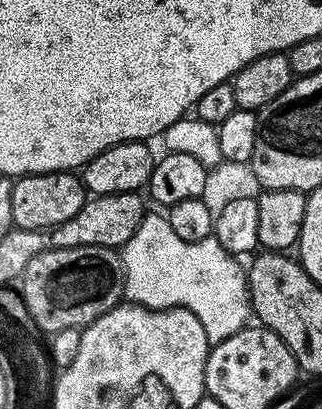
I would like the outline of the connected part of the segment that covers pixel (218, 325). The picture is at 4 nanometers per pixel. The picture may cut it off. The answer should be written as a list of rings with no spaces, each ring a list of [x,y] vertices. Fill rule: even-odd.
[[[152,211],[145,212],[142,223],[138,223],[138,231],[134,231],[134,235],[130,235],[128,242],[122,246],[122,260],[124,262],[124,296],[133,305],[145,305],[147,309],[189,309],[194,311],[194,315],[198,315],[198,323],[202,323],[202,328],[210,335],[227,335],[237,327],[244,327],[250,321],[250,298],[248,295],[248,283],[246,280],[245,270],[240,269],[240,265],[235,256],[226,251],[226,247],[222,247],[222,243],[218,243],[218,239],[214,236],[206,239],[198,239],[198,243],[186,243],[186,239],[182,239],[171,228],[167,216],[160,217]]]

